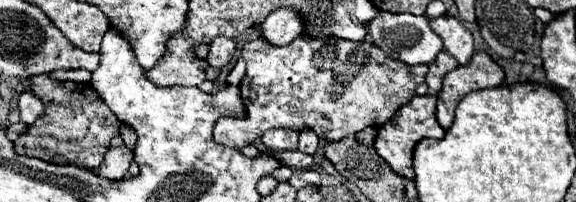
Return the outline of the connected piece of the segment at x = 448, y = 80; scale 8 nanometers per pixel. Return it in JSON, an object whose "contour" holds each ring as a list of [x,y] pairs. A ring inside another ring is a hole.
{"contour":[[[476,52],[468,66],[458,66],[444,78],[444,88],[438,94],[438,122],[448,130],[454,122],[456,106],[472,90],[494,88],[504,82],[502,68],[486,54]]]}

